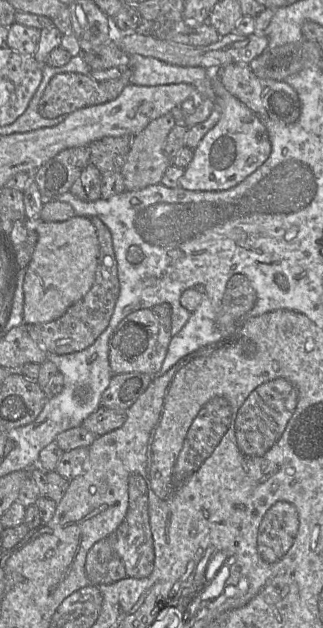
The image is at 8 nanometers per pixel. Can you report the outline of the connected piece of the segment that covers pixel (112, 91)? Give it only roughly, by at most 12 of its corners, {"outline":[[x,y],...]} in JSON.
{"outline":[[59,73],[38,104],[47,119],[116,99],[133,74],[116,80]]}

